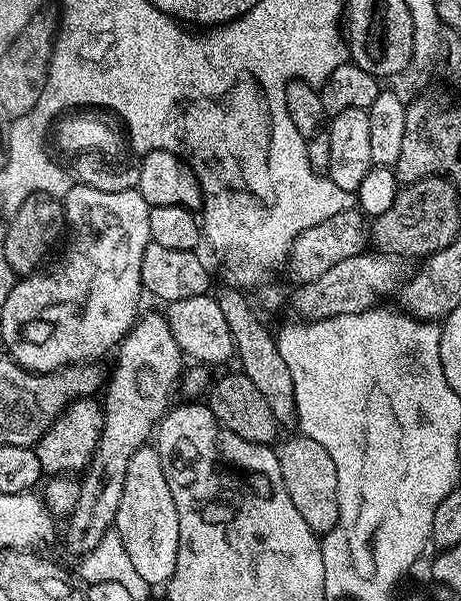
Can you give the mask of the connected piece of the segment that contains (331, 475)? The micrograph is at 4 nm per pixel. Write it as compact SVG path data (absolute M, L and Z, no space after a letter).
M303 435L295 436L281 440L276 449L278 467L282 467L282 483L286 483L286 491L290 491L298 515L306 519L306 527L323 535L338 523L338 471L334 471L334 459L330 459L322 443L314 443L314 439Z

